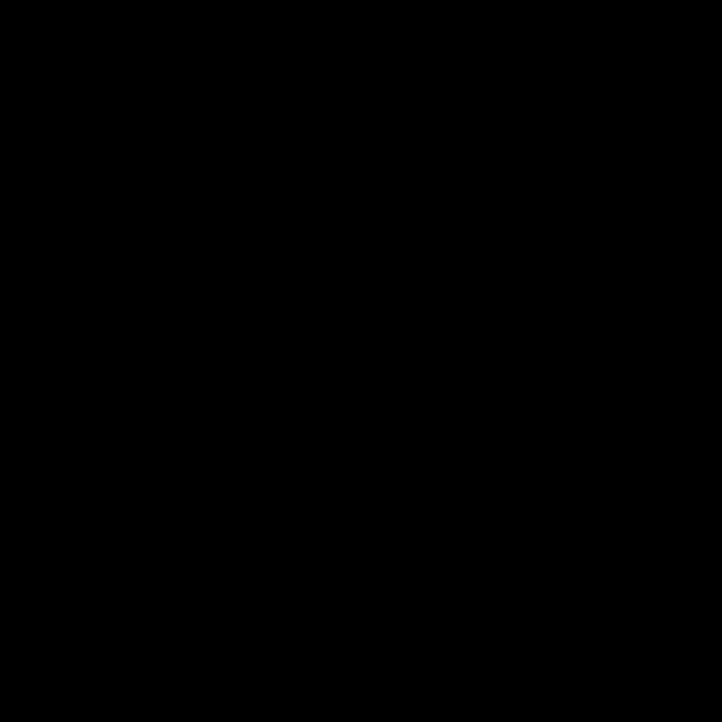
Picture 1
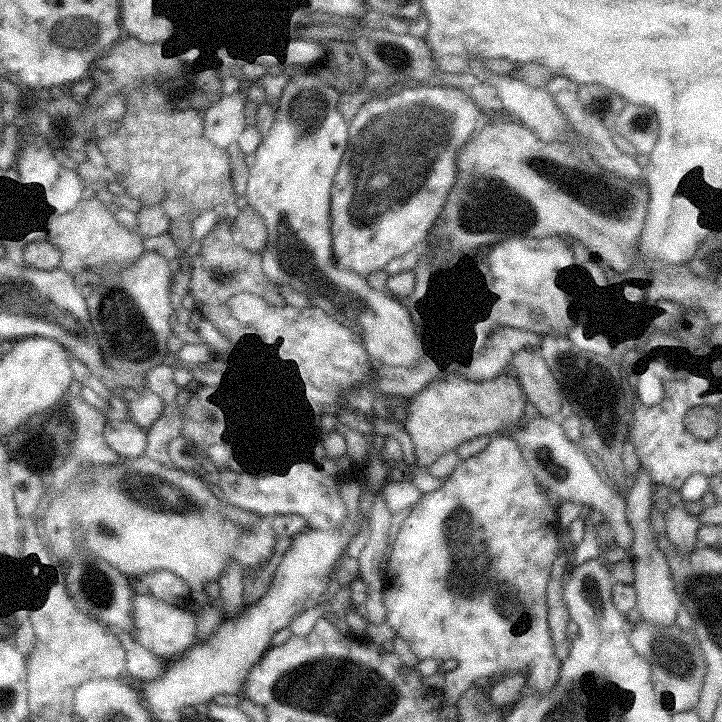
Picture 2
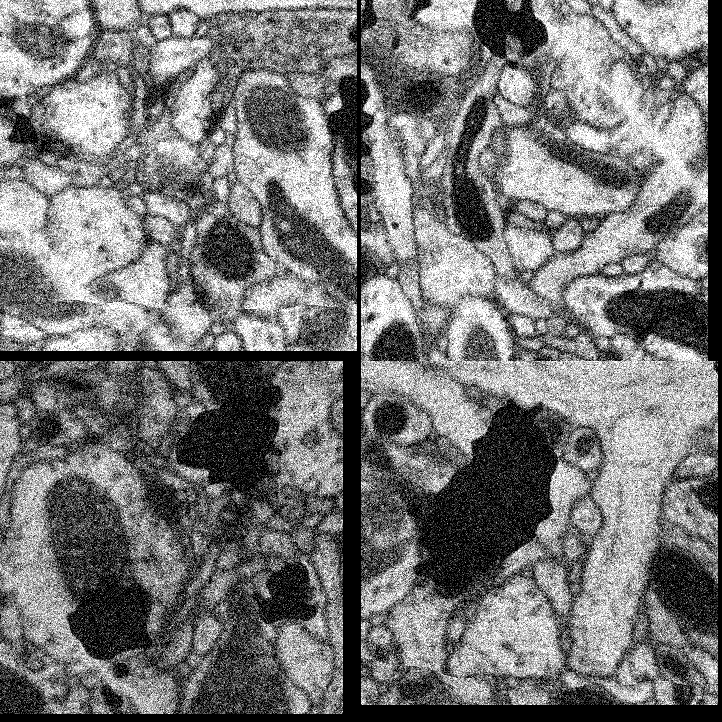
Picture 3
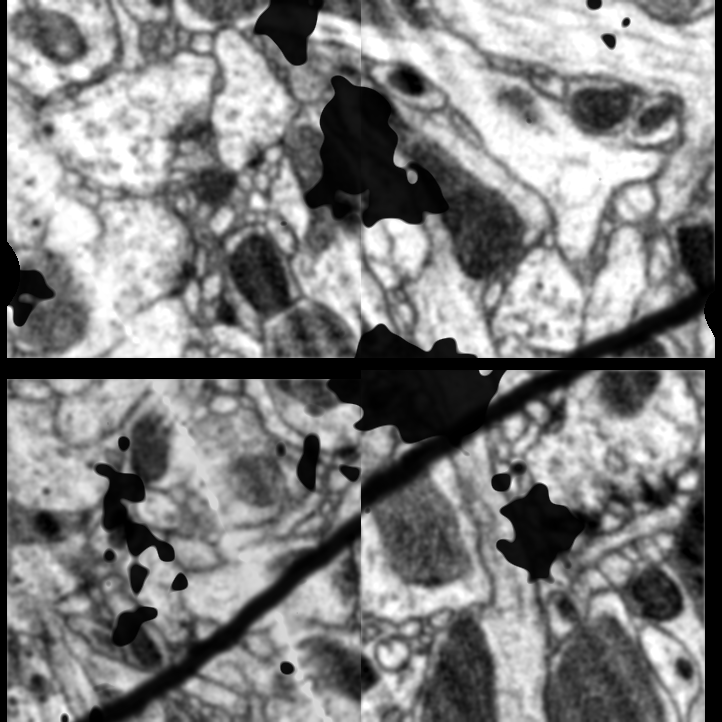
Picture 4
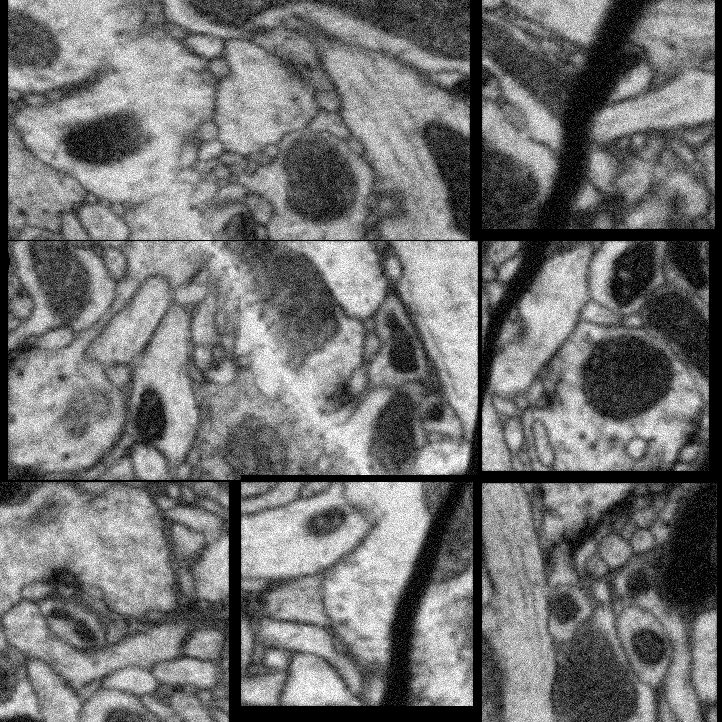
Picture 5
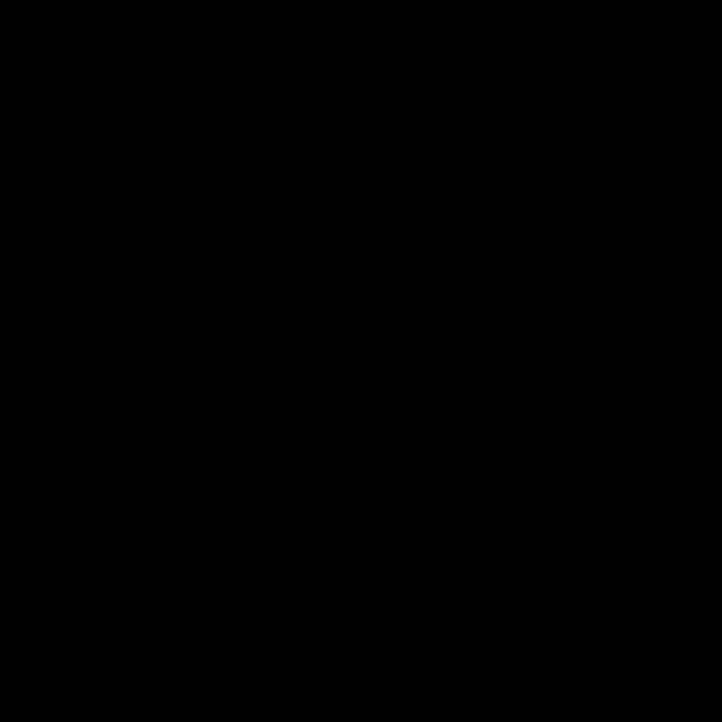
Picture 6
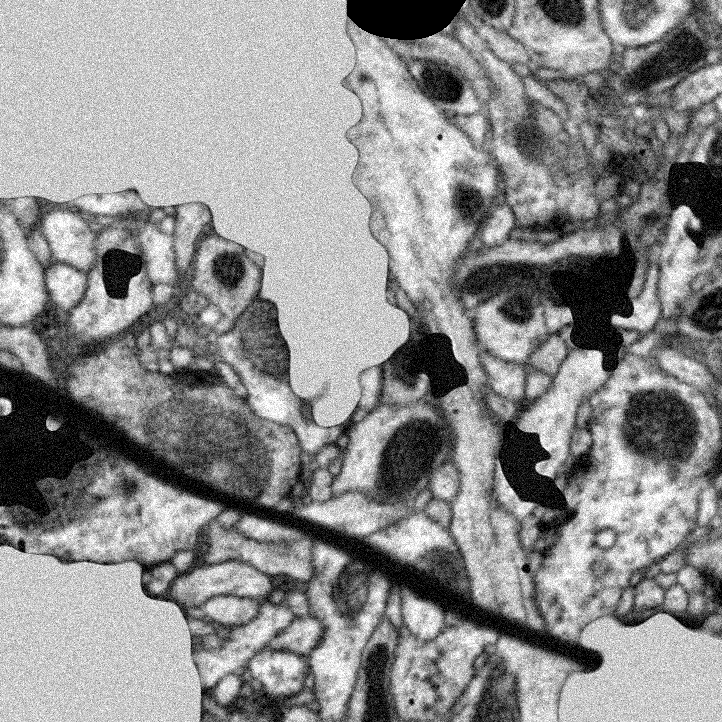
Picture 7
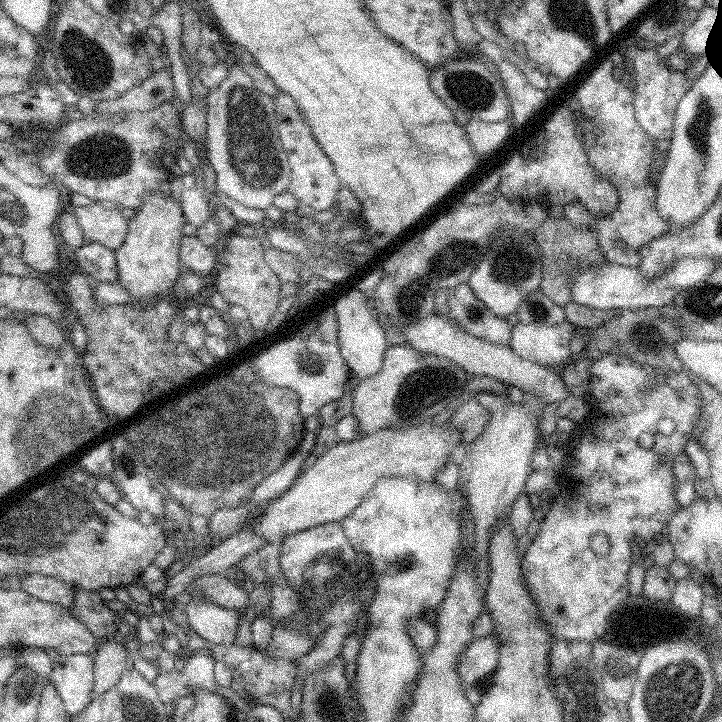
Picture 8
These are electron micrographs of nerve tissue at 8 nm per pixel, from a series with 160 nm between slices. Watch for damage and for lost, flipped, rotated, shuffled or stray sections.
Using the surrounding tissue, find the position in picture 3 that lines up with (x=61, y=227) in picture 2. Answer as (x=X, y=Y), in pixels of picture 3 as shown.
(x=54, y=213)

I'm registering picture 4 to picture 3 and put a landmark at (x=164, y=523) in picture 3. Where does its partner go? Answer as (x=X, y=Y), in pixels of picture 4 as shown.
(x=489, y=494)

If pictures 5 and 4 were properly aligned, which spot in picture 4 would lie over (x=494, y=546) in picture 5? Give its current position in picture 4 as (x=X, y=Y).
(x=474, y=538)

